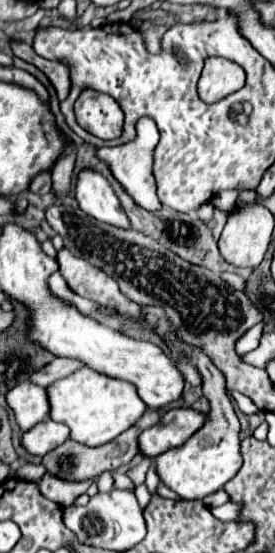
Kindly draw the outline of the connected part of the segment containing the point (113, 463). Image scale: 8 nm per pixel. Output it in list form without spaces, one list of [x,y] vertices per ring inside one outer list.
[[[145,411],[143,417],[141,417],[141,421],[137,421],[137,425],[133,429],[129,429],[129,433],[121,433],[121,437],[117,437],[111,443],[101,445],[101,447],[87,447],[87,445],[81,445],[81,443],[69,439],[63,445],[59,445],[57,449],[53,449],[51,453],[47,453],[41,463],[45,465],[47,473],[51,473],[51,475],[55,475],[55,477],[59,477],[63,481],[97,479],[103,471],[113,471],[113,469],[117,469],[121,465],[127,465],[139,453],[137,439],[139,439],[141,431],[153,427],[159,419],[161,419],[161,415],[157,411]]]

